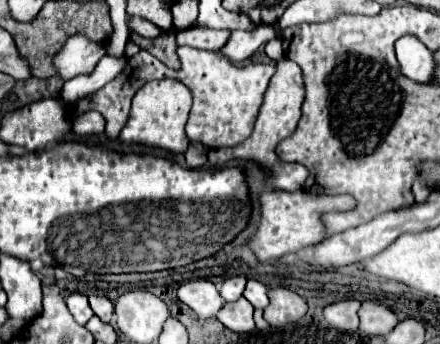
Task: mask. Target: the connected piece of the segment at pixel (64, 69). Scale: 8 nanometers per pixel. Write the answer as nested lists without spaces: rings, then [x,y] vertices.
[[[71,36],[63,50],[55,56],[57,72],[63,80],[71,80],[79,74],[91,74],[97,62],[105,56],[105,46],[87,40],[85,36]]]

